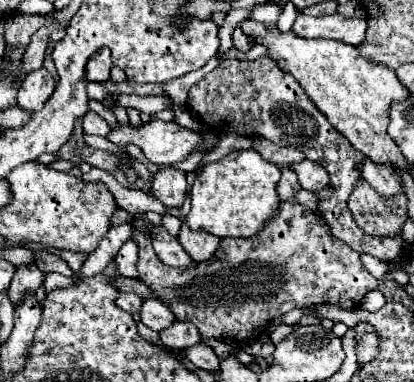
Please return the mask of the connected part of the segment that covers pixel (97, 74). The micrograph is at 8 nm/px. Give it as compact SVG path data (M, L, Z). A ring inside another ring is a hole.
M101 48L91 54L87 66L85 66L85 76L89 82L107 82L109 80L109 70L111 70L111 50Z

